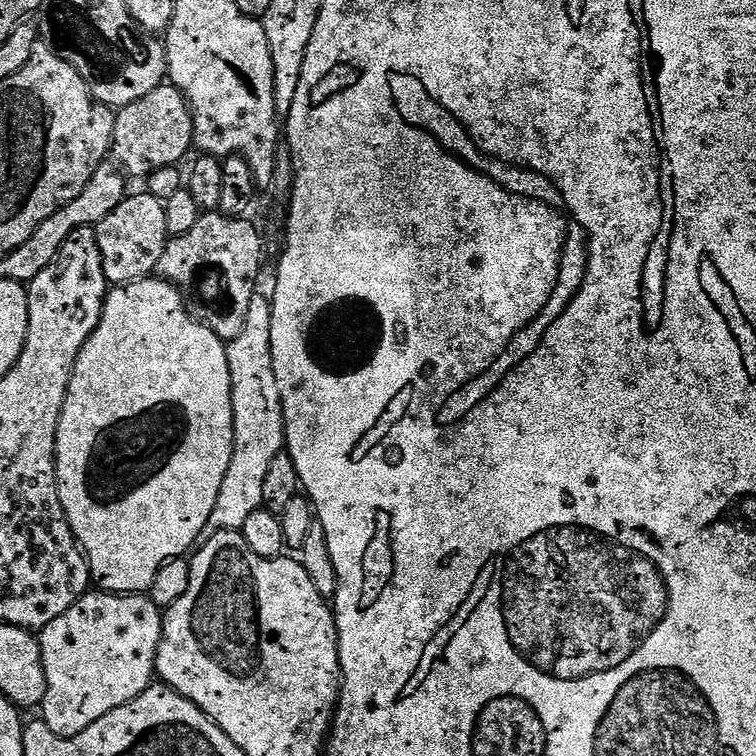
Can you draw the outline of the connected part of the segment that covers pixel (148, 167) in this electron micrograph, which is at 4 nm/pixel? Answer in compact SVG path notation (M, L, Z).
M171 82L159 84L146 94L146 98L119 109L115 118L110 156L129 177L160 172L178 163L188 151L193 151L192 112L184 95Z

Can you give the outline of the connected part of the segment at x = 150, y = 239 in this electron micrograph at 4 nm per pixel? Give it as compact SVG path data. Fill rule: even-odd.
M140 192L137 196L125 195L124 201L110 210L110 214L106 214L100 224L95 225L95 230L98 250L102 250L102 270L112 286L149 279L156 272L170 239L166 230L164 200L148 192Z

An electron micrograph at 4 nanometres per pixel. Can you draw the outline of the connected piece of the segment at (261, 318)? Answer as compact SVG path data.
M257 294L247 311L242 332L226 344L234 410L234 454L226 469L226 478L222 478L222 490L218 490L218 502L214 502L210 522L206 522L200 535L201 541L219 532L240 531L254 510L265 507L264 491L268 488L268 475L286 448L282 394L278 390L278 378L274 378L271 325L272 301L267 295Z

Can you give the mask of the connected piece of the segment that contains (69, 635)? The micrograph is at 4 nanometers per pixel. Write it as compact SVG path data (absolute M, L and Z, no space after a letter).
M89 590L66 614L39 629L46 694L42 718L56 736L82 734L102 714L126 706L154 680L158 642L164 635L162 609L148 594Z

